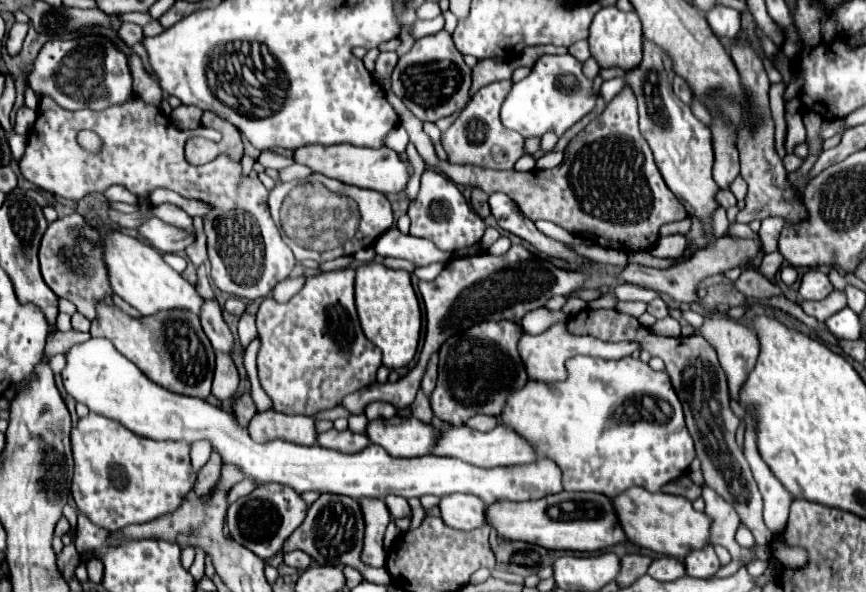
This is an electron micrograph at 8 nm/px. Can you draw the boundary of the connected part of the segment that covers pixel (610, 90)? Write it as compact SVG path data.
M622 78L606 80L606 82L600 86L600 96L602 96L606 102L610 102L622 88L624 88L624 80L622 80Z

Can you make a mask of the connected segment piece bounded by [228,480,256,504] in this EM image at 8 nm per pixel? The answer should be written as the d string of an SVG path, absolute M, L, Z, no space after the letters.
M242 480L242 482L234 484L234 486L230 488L230 492L228 492L228 502L230 502L230 504L232 504L232 502L236 502L238 498L242 498L242 496L250 494L254 488L256 488L256 486L254 486L254 484L250 484L250 480Z

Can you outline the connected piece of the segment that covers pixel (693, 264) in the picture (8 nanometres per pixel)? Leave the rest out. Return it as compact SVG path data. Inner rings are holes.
M726 236L726 238L718 238L714 248L698 250L688 262L684 262L680 266L658 270L658 268L646 268L646 266L638 266L638 264L628 264L624 270L616 272L616 280L636 284L636 286L644 286L644 288L654 288L654 290L658 290L660 294L664 294L668 298L674 298L674 300L684 302L684 304L690 304L690 302L698 300L696 286L698 286L700 280L704 280L706 276L718 274L718 272L726 272L728 268L740 266L744 260L748 260L750 256L756 256L756 254L758 254L758 240L744 240L744 238L734 240L734 238Z

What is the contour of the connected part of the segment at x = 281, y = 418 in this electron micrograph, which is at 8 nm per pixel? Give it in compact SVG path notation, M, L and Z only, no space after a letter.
M276 410L256 412L248 424L250 436L254 440L290 440L294 444L314 444L316 442L316 420L304 414L284 414Z

